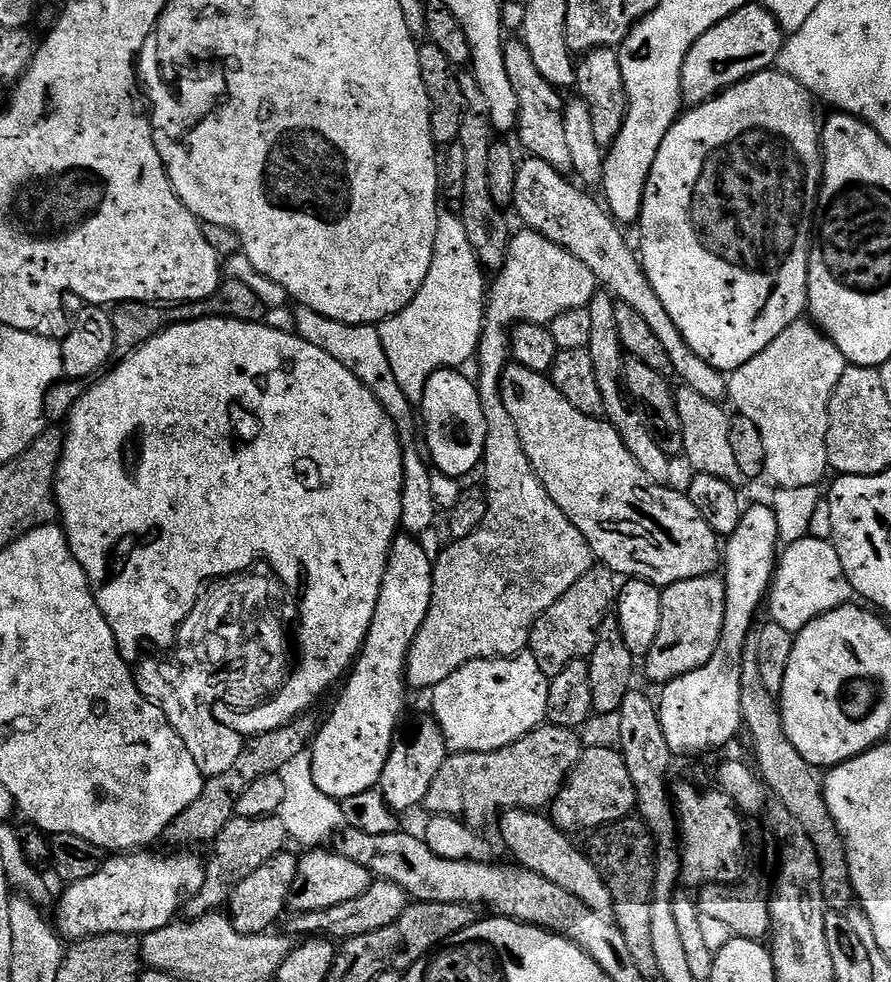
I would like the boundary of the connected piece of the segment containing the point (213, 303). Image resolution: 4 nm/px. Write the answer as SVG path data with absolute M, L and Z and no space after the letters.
M231 278L225 279L214 294L204 300L192 300L188 304L163 305L159 302L145 302L143 300L129 300L127 304L117 304L111 309L114 338L116 339L117 357L129 356L137 352L150 338L160 332L165 332L174 324L188 324L191 320L206 320L210 316L220 316L223 320L237 320L247 324L259 324L265 319L266 309L262 298L246 286L246 282L238 282Z

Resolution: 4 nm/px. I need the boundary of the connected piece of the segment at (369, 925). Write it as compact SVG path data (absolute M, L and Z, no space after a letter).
M373 879L372 884L358 898L350 898L350 902L338 902L338 906L330 906L326 910L310 910L297 912L286 929L287 935L296 938L331 937L333 941L343 942L350 938L358 938L358 934L374 934L374 930L382 930L382 926L390 926L408 908L410 897L408 893L389 880Z

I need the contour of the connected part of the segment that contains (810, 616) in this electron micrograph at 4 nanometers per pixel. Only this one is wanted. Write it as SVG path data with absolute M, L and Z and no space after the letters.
M810 534L798 542L787 545L779 553L766 608L767 611L772 611L771 623L795 634L810 622L814 622L814 618L849 603L853 596L850 582L842 570L842 558L838 558L831 539L819 540L816 534Z

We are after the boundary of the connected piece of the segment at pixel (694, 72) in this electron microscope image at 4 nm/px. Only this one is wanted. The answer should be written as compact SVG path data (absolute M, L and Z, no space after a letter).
M749 2L734 14L722 18L718 26L706 30L682 62L680 98L685 105L695 106L712 100L728 88L741 84L748 76L769 71L779 61L786 33L778 26L774 14L758 2Z

